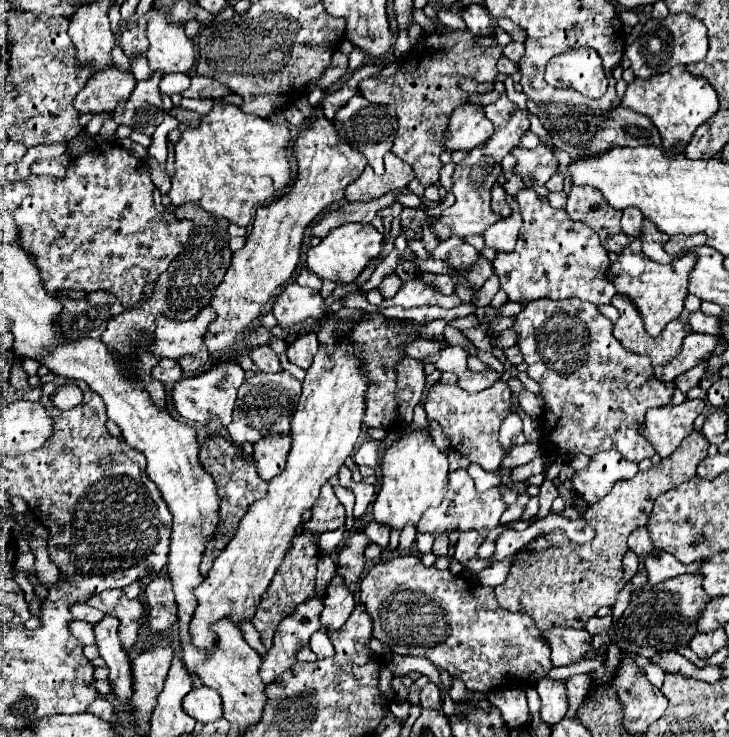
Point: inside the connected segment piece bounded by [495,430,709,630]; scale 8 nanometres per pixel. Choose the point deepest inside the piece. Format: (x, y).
(558, 583)

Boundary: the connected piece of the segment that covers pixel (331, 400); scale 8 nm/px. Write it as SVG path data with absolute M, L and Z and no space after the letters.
M347 340L337 342L331 356L327 356L321 346L313 366L307 370L303 394L291 424L293 444L285 470L269 482L269 494L249 506L233 540L219 554L207 572L207 578L195 590L199 604L189 626L195 646L213 652L215 636L209 626L221 618L231 618L235 624L245 618L253 618L261 596L289 550L295 528L301 524L301 514L313 508L319 488L327 484L333 474L337 474L339 466L343 466L345 458L353 452L353 446L361 434L361 420L365 412L363 396L369 384L367 376L361 372L361 358L349 356L347 350Z

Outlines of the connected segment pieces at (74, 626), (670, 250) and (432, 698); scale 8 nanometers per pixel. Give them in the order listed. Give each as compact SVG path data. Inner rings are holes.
M73 620L73 622L71 622L71 630L73 630L73 634L75 634L83 644L95 644L95 634L93 634L93 626L91 626L91 624Z
M697 234L697 236L673 236L673 238L669 238L669 242L665 244L665 250L667 250L667 254L677 256L677 254L681 254L681 252L689 252L691 248L703 246L705 240L707 240L707 236L701 236L701 234Z
M428 682L420 693L420 703L423 708L433 708L433 710L441 710L441 696L439 696L439 688Z

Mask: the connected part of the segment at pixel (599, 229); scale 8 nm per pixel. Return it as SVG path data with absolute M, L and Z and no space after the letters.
M573 186L565 206L567 214L575 222L583 222L595 230L601 246L607 252L621 254L629 244L629 236L621 230L621 210L611 208L601 192L593 186Z

